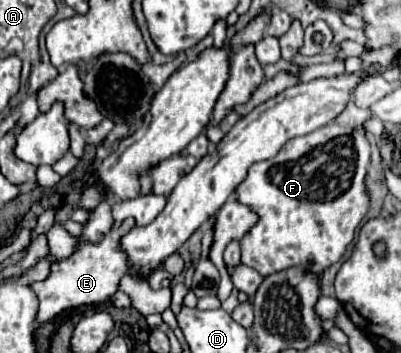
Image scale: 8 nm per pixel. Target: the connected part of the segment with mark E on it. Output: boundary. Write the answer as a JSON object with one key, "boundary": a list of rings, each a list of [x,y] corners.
{"boundary":[[[126,218],[120,228],[110,230],[110,234],[100,242],[100,244],[84,244],[76,256],[70,256],[68,260],[62,260],[60,264],[52,266],[52,272],[48,280],[34,284],[34,292],[40,298],[40,308],[38,308],[38,322],[48,322],[56,314],[68,310],[68,308],[78,308],[84,304],[100,304],[106,302],[112,294],[118,292],[120,278],[128,274],[130,264],[128,264],[128,254],[120,248],[120,238],[130,232],[136,226],[134,218]]]}

